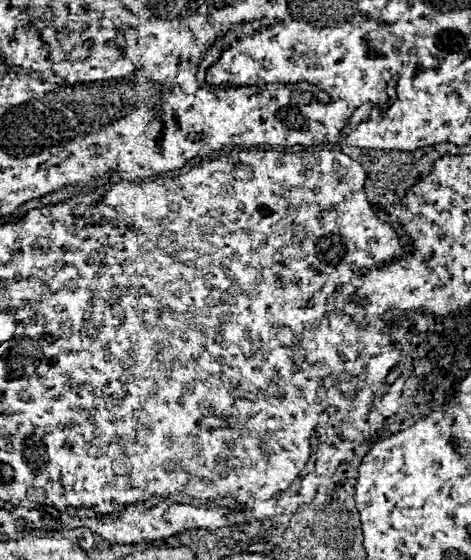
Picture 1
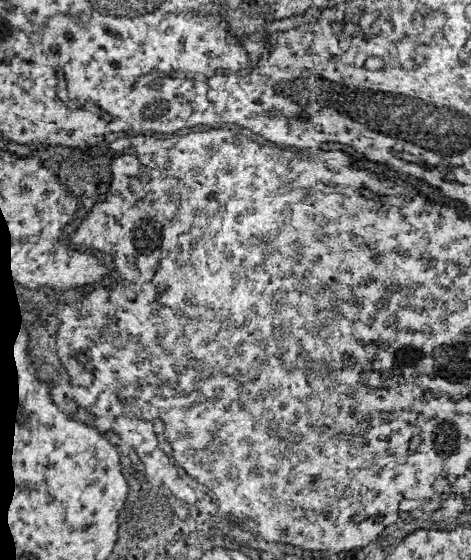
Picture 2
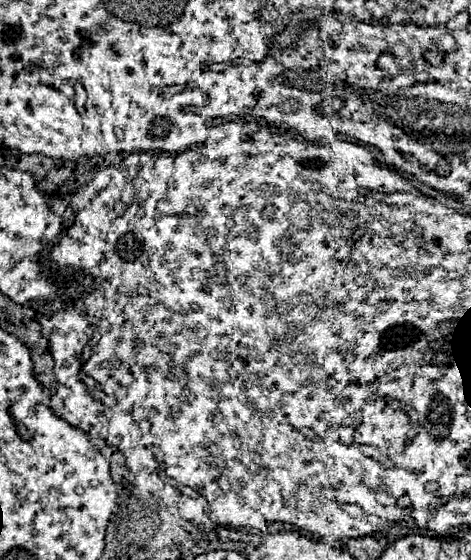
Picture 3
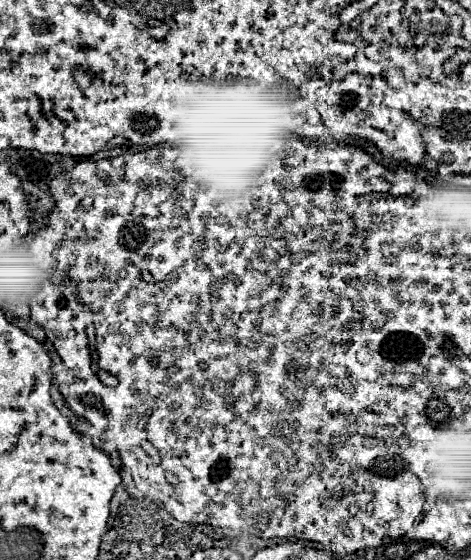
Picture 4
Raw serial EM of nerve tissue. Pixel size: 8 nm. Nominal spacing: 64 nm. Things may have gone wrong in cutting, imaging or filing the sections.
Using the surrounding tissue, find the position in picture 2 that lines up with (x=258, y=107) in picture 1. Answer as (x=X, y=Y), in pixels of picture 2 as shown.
(x=193, y=93)

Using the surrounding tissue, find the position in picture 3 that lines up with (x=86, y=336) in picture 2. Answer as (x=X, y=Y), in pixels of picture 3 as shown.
(x=79, y=349)

